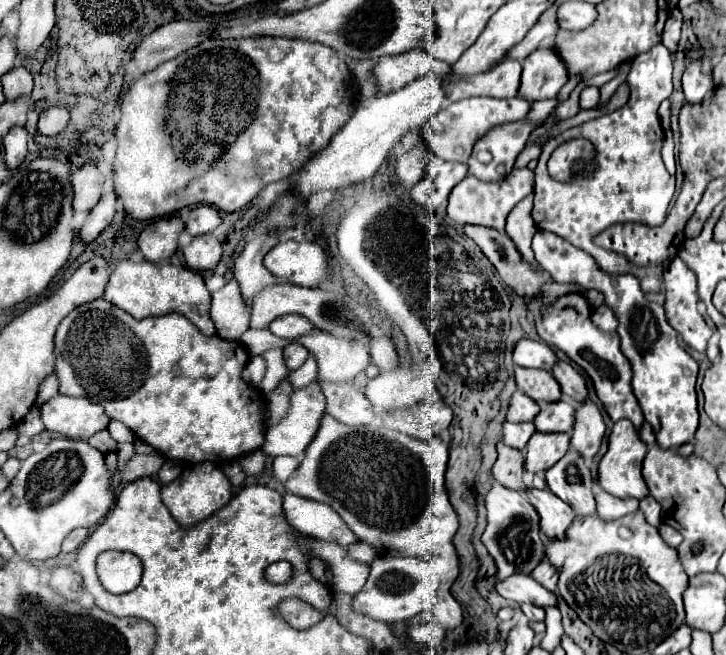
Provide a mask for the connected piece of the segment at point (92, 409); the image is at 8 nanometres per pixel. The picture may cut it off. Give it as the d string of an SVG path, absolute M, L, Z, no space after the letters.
M63 394L53 396L41 406L41 420L49 432L77 440L87 440L109 424L109 416L99 404Z

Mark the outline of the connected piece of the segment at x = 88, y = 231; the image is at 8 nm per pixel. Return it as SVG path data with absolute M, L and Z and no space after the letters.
M111 192L111 194L107 194L105 198L101 198L99 202L97 202L97 206L89 212L89 216L85 218L85 224L81 226L81 230L79 230L79 238L83 240L83 242L91 242L91 240L95 240L109 224L111 224L111 220L113 220L113 216L115 216L115 208L117 206L117 196Z

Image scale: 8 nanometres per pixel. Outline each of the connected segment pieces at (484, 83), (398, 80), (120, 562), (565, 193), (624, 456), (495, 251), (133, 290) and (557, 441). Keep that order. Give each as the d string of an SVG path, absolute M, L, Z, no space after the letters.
M505 58L489 72L481 76L467 76L449 86L449 102L465 96L493 96L493 98L513 98L517 96L521 76L519 60Z
M413 48L403 54L377 58L373 66L373 82L379 94L389 94L425 74L443 78L449 70L451 66L447 66L447 62L433 58L425 48Z
M107 550L97 556L97 576L107 592L131 592L141 580L141 562L129 552Z
M657 44L649 52L637 56L631 62L631 70L627 76L627 84L631 88L631 96L625 106L611 114L603 114L595 120L589 120L569 132L575 132L593 142L597 150L597 170L589 178L577 176L573 182L555 182L547 172L547 160L553 150L563 144L569 132L551 138L539 156L539 164L535 168L535 208L533 220L537 228L555 232L565 238L573 246L589 252L601 270L609 274L627 274L633 272L639 276L643 292L661 292L663 268L659 264L637 268L627 264L625 258L601 250L593 244L593 238L619 222L641 222L641 224L661 224L667 216L669 202L675 194L675 178L667 172L661 160L663 146L663 128L657 116L659 104L671 96L673 82L673 60L671 52Z
M629 420L615 422L613 432L609 436L609 450L599 464L599 484L603 486L603 490L607 490L617 498L637 498L637 500L645 498L649 494L647 484L641 476L645 454L647 454L647 444L639 438L637 428Z
M465 224L463 230L465 230L465 234L483 250L483 254L485 254L485 256L491 260L491 264L497 268L501 280L503 280L507 286L511 286L515 294L519 294L519 296L523 296L523 298L529 298L529 296L537 296L537 294L541 292L541 286L549 280L547 272L541 270L539 266L533 266L533 268L531 268L531 264L527 264L527 262L523 260L523 256L519 254L519 250L517 250L517 246L513 244L513 240L507 236L507 232L495 230L495 228L477 226L477 224Z
M123 260L115 266L113 274L109 276L105 294L105 300L115 304L117 308L129 312L133 318L141 320L147 316L159 316L167 312L179 312L187 316L205 336L213 336L215 328L209 318L209 304L211 294L205 288L203 276L183 268L183 266L171 266L171 264L153 264L153 262L131 262Z
M535 432L527 444L525 454L525 470L531 474L547 472L553 464L557 464L571 446L571 434L545 436L543 432Z

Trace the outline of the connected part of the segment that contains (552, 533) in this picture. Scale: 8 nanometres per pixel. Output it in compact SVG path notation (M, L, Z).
M525 490L529 502L537 508L541 516L541 534L543 538L557 538L561 540L575 520L575 512L569 504L557 500L553 492L541 492L541 490Z

